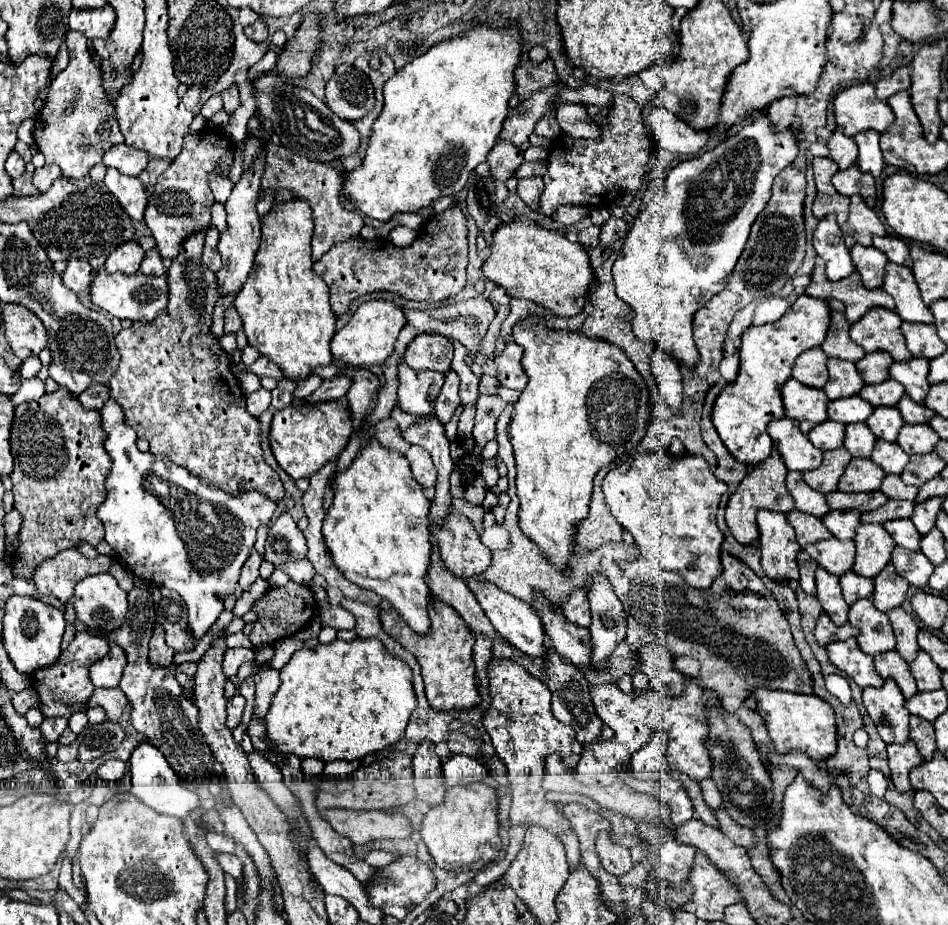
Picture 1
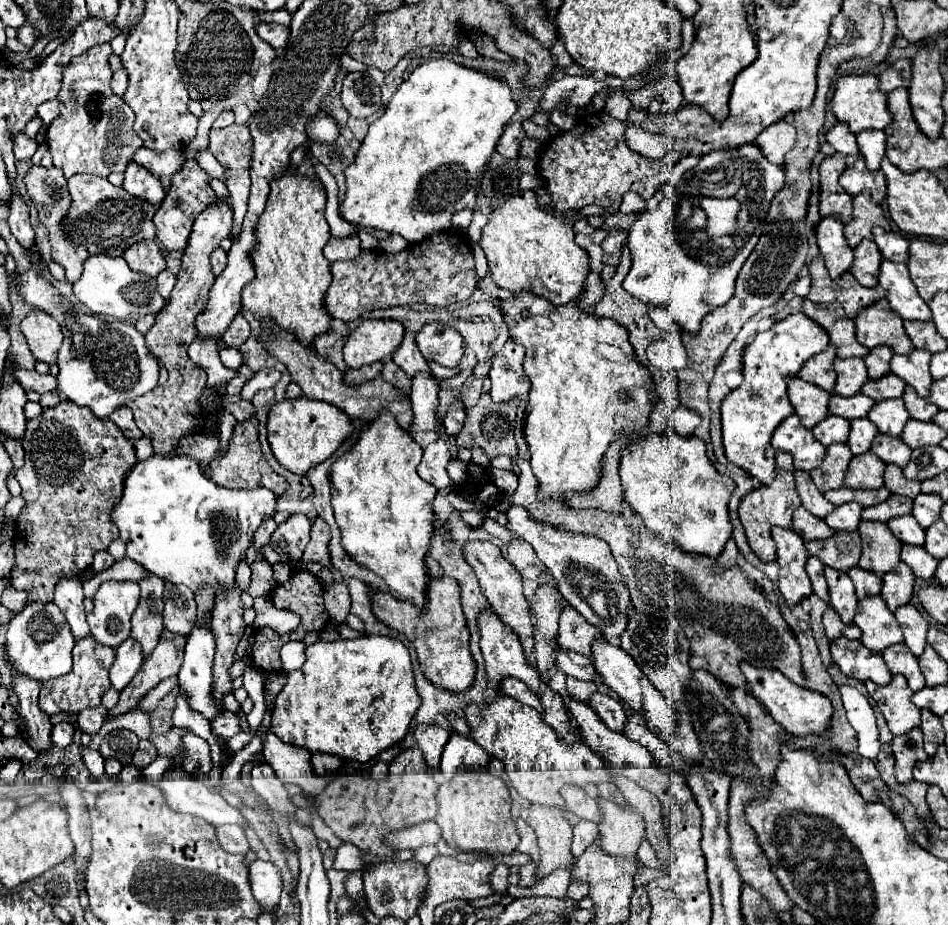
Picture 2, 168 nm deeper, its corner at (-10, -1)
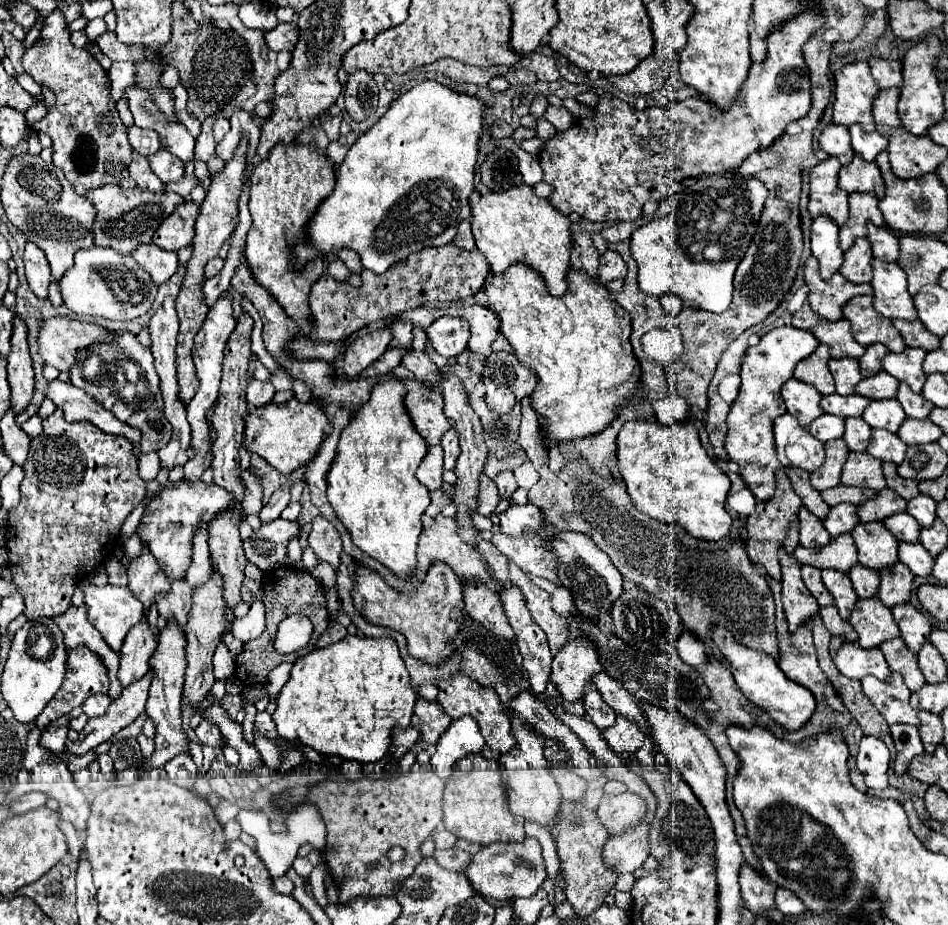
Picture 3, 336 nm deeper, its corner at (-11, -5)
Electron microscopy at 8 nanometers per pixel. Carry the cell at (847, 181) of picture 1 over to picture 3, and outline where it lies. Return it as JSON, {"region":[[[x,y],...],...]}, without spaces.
{"region":[[[855,155],[851,165],[841,169],[839,187],[847,193],[869,191],[869,193],[875,193],[877,199],[881,199],[885,193],[885,183],[883,183],[877,163],[863,161],[859,155]]]}

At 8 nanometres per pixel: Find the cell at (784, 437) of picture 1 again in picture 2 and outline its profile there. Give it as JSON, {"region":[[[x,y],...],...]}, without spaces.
{"region":[[[798,415],[786,417],[772,435],[772,447],[776,451],[790,453],[794,459],[794,467],[802,471],[812,471],[824,461],[826,447],[814,439],[812,431],[806,429]]]}

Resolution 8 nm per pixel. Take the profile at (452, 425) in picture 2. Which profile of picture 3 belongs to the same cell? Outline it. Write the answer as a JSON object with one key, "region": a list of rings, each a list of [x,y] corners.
{"region":[[[451,429],[451,431],[447,431],[447,433],[443,435],[441,447],[443,447],[443,451],[445,451],[445,469],[453,469],[459,453],[461,453],[461,449],[459,449],[459,437],[457,437],[455,429]]]}

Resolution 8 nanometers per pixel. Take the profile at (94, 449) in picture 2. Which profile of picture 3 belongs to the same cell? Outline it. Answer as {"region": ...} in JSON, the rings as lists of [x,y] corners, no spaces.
{"region":[[[55,409],[55,413],[47,419],[43,419],[43,433],[37,435],[35,439],[31,439],[31,449],[29,449],[29,457],[27,463],[23,465],[25,471],[25,479],[21,481],[21,503],[9,511],[9,525],[7,525],[7,551],[9,551],[9,569],[13,571],[13,583],[17,585],[17,591],[23,595],[25,599],[25,611],[23,615],[29,621],[37,621],[41,617],[55,617],[67,611],[67,607],[71,607],[71,597],[73,597],[73,589],[77,585],[77,581],[85,579],[89,571],[97,569],[111,553],[113,547],[119,539],[119,529],[123,525],[123,521],[127,519],[127,515],[141,503],[141,499],[145,497],[145,483],[139,475],[137,469],[137,455],[133,453],[131,441],[127,441],[125,437],[115,437],[115,435],[107,435],[101,429],[95,429],[95,425],[87,425],[87,421],[81,423],[67,423],[63,419],[63,413],[59,413],[59,409]]]}

